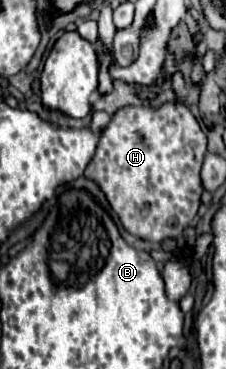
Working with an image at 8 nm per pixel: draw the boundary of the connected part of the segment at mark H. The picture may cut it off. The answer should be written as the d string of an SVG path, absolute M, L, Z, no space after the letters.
M183 101L165 103L157 109L151 107L123 107L113 117L111 123L101 133L101 143L97 145L97 153L85 175L95 179L107 195L111 209L119 215L123 227L147 241L163 241L167 237L181 237L185 227L197 215L201 205L201 165L207 153L207 135L203 133L201 125L197 123L195 115Z

